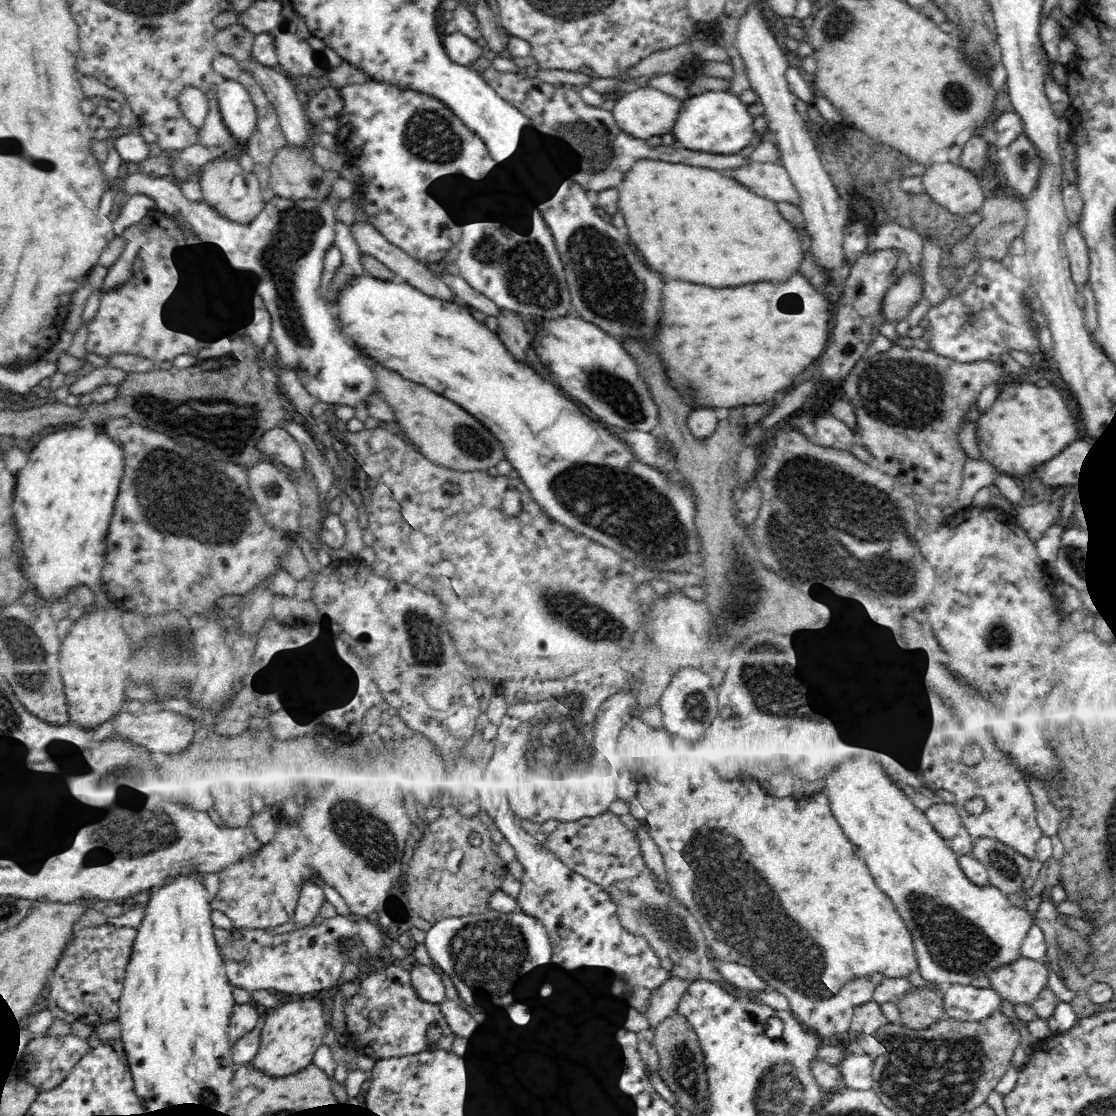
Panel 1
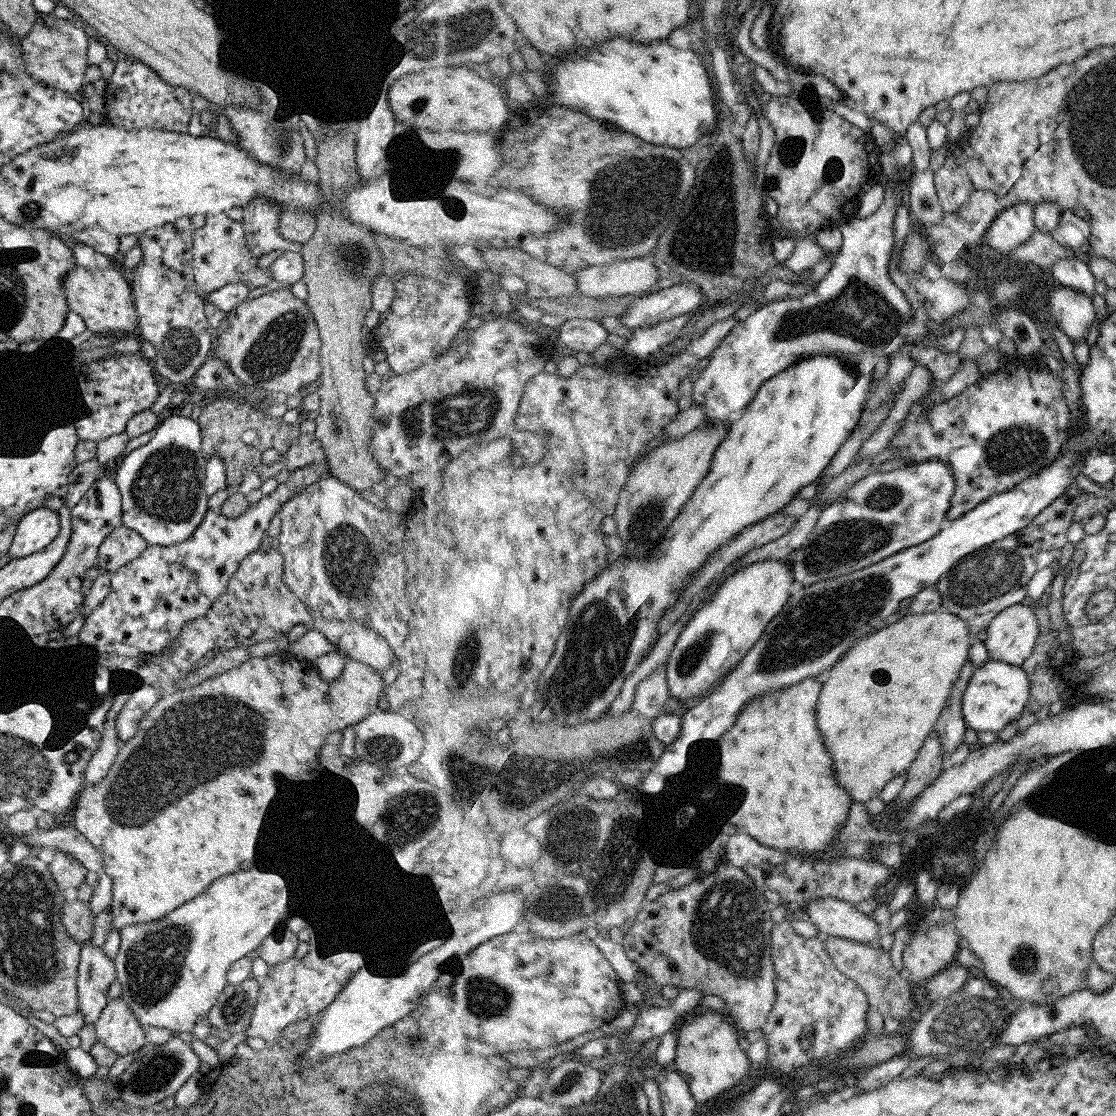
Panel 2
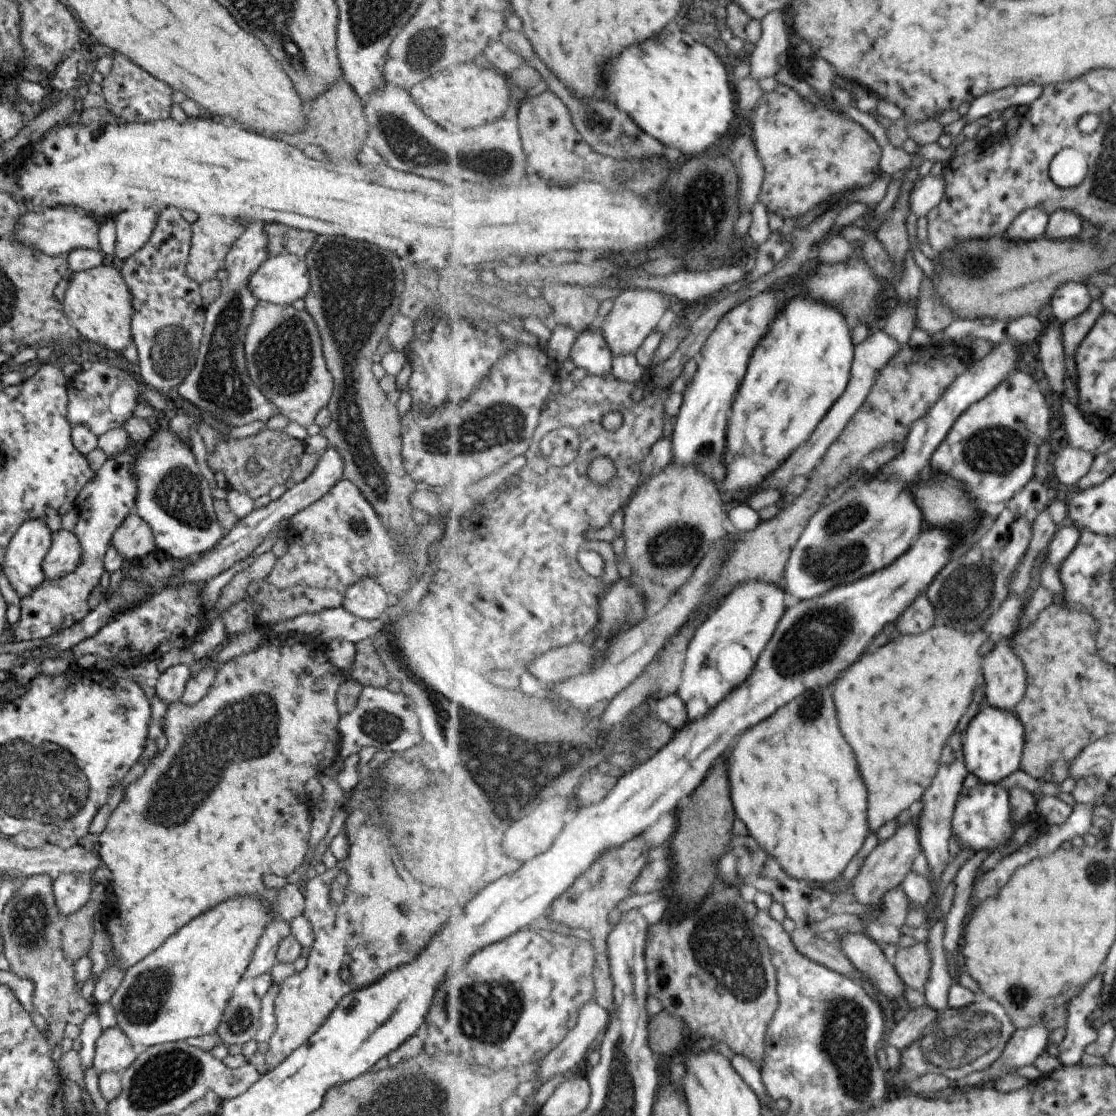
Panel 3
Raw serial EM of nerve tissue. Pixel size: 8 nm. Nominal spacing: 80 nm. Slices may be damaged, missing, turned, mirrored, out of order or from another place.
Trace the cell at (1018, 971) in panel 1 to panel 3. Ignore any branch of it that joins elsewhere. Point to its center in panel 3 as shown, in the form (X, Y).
(112, 1053)

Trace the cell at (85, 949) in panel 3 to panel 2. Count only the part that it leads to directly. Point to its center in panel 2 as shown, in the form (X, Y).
(78, 919)

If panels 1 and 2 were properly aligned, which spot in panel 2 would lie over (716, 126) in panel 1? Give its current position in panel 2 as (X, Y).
(989, 693)

